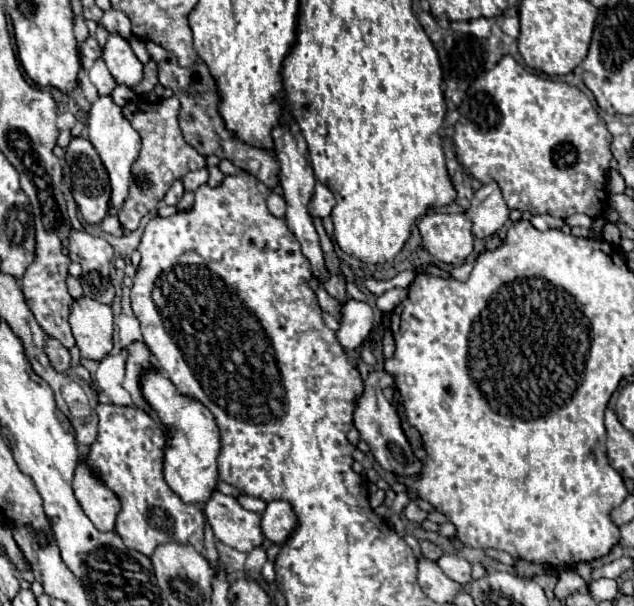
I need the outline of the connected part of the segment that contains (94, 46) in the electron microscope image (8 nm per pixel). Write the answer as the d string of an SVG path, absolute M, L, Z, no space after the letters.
M89 36L85 42L81 42L81 54L85 60L89 62L95 62L97 58L101 58L101 46L97 44L97 40L93 36Z

